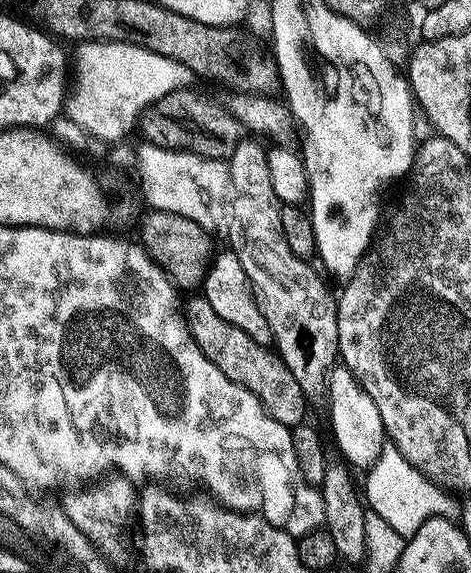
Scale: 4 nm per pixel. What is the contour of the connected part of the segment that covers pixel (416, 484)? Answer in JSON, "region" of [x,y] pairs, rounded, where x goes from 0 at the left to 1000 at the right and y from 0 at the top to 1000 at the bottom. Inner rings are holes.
{"region":[[[834,777],[815,778],[803,806],[788,813],[777,832],[771,860],[781,887],[817,906],[849,939],[873,937],[915,902],[964,901],[964,874],[926,841],[900,831],[896,820],[875,815]]]}

